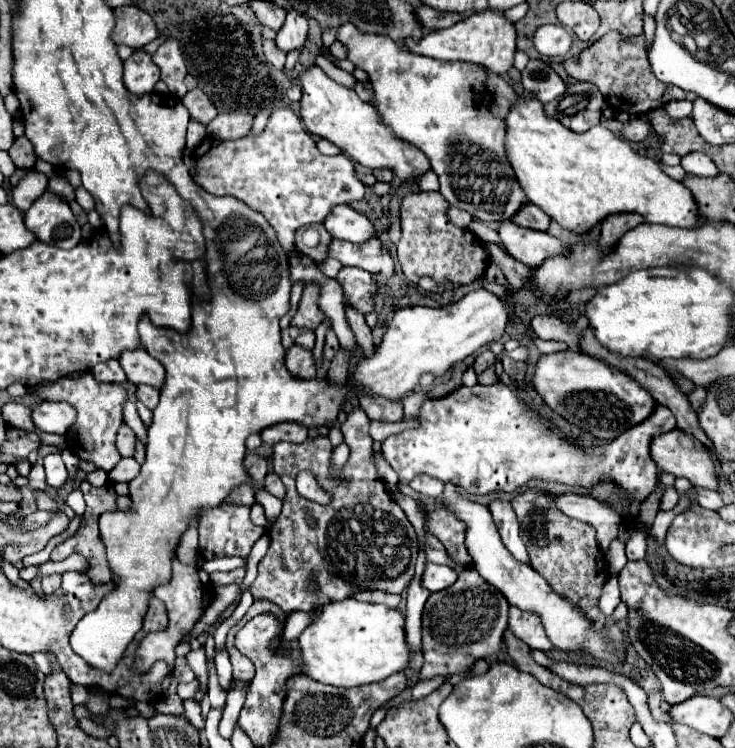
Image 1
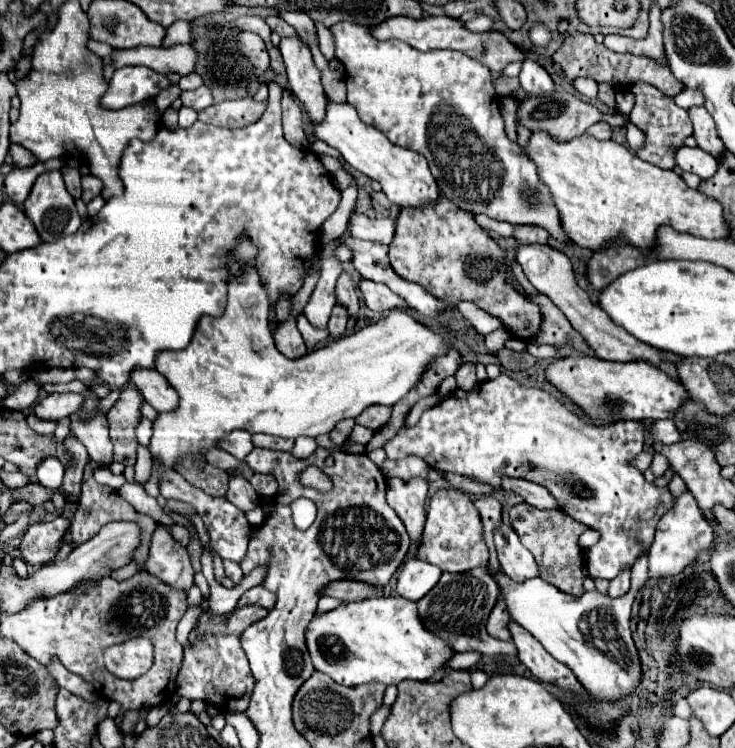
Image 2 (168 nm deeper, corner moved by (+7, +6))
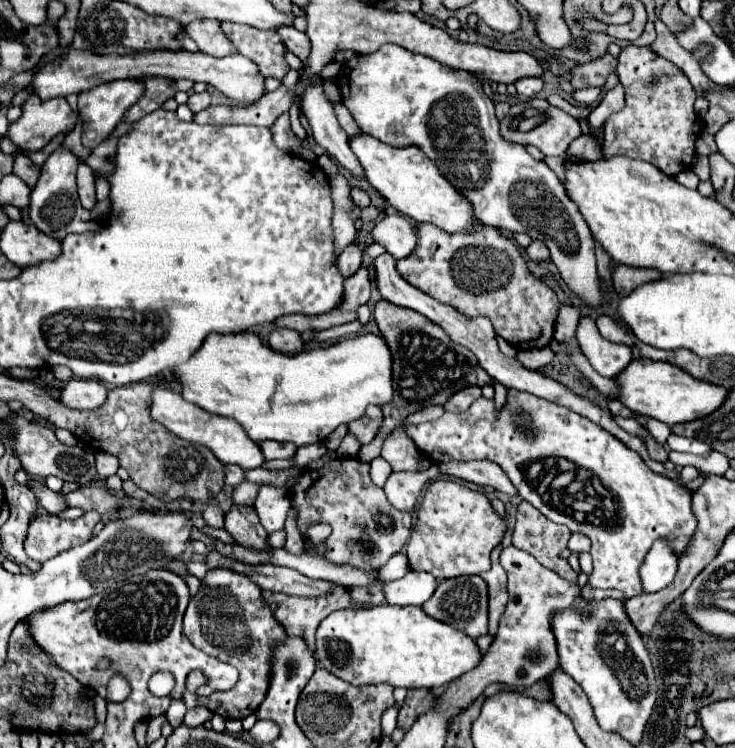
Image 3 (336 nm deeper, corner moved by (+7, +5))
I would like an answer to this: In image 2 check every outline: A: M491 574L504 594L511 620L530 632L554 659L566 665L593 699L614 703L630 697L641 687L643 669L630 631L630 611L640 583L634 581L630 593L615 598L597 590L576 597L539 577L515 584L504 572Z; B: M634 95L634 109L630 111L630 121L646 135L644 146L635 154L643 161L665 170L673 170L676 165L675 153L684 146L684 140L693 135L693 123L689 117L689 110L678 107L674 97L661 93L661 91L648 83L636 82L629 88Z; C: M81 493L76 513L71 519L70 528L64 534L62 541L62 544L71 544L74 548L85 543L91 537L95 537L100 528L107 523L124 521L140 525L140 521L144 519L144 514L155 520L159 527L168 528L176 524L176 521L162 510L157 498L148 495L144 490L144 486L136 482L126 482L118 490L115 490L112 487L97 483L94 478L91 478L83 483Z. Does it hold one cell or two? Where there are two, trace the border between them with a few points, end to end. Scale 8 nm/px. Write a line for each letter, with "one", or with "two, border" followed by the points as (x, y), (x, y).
A: one
B: one
C: two, border (116, 491), (137, 510), (145, 513)

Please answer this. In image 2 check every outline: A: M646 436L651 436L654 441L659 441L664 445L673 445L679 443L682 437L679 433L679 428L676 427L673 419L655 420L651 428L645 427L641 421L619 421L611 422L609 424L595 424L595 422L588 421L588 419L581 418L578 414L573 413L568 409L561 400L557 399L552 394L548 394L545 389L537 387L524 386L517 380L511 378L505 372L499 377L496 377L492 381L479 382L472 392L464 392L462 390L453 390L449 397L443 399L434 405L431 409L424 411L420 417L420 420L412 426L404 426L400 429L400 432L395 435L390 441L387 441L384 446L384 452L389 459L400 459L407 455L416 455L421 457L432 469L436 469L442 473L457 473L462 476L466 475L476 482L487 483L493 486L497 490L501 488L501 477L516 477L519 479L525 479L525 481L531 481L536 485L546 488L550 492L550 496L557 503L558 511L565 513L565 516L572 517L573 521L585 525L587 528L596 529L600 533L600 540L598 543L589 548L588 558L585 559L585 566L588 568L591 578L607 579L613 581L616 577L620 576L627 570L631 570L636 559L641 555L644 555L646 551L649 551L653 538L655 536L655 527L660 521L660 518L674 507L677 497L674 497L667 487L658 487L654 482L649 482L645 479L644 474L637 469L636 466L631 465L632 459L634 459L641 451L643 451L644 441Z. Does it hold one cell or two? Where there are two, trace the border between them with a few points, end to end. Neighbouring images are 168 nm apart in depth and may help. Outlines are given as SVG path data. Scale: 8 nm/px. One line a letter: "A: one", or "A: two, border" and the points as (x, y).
A: one

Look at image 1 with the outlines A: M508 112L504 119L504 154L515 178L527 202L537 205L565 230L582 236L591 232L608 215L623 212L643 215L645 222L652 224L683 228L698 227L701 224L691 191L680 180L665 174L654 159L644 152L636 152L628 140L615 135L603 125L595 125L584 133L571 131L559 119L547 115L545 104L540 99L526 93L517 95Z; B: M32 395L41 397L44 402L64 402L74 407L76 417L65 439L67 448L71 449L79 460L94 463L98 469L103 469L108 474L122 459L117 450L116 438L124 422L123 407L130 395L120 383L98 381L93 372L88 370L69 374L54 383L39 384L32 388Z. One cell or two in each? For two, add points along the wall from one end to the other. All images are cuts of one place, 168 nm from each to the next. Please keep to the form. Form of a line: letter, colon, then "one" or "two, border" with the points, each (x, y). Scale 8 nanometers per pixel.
A: one
B: one

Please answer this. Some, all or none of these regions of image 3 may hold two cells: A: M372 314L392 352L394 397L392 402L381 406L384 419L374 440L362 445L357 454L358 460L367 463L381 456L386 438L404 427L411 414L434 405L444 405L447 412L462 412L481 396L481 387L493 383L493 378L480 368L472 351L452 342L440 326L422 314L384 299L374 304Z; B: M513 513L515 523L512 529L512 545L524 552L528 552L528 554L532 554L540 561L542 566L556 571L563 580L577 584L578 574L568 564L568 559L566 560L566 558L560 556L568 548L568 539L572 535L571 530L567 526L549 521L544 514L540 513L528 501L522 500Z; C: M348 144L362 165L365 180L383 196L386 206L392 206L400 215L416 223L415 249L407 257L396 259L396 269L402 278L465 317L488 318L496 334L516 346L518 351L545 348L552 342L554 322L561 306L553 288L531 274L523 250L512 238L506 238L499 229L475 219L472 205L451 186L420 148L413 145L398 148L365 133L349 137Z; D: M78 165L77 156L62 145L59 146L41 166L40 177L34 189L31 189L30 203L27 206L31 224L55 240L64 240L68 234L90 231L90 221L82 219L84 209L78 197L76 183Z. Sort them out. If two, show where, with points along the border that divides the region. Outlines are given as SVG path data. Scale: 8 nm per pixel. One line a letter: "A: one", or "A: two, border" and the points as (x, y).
A: two, border (480, 387), (476, 384), (467, 385), (456, 391), (444, 404)
B: one
C: two, border (474, 218), (467, 230), (454, 232), (448, 232), (426, 221), (416, 224)
D: one

